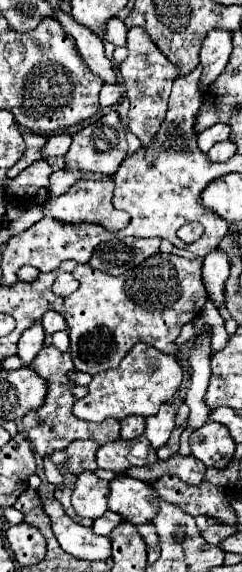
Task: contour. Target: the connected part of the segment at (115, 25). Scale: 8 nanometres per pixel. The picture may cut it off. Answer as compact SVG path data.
M113 17L113 19L107 23L107 29L105 29L103 39L105 39L105 41L111 41L113 45L125 45L125 37L127 37L127 27L125 27L125 23L119 21L117 17Z

